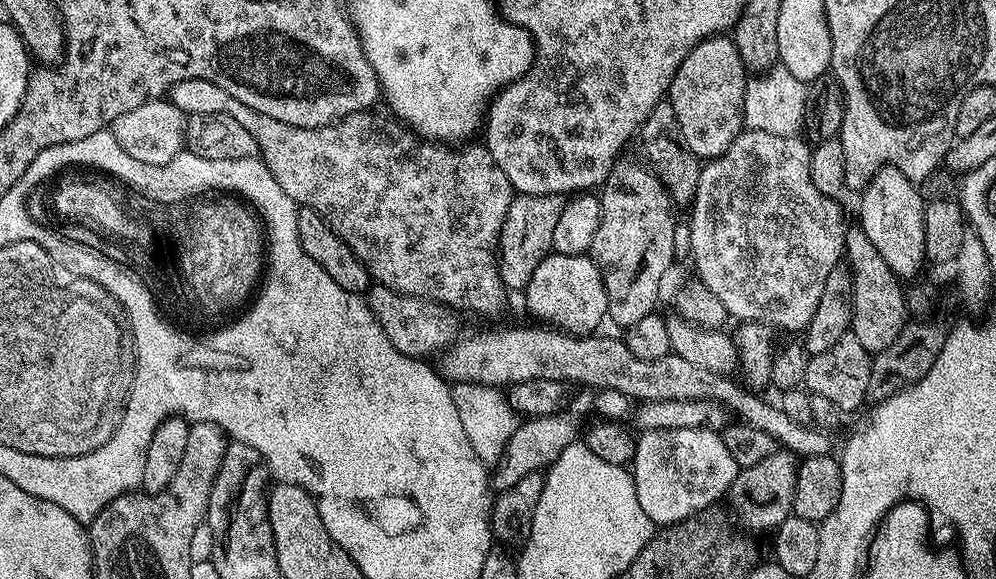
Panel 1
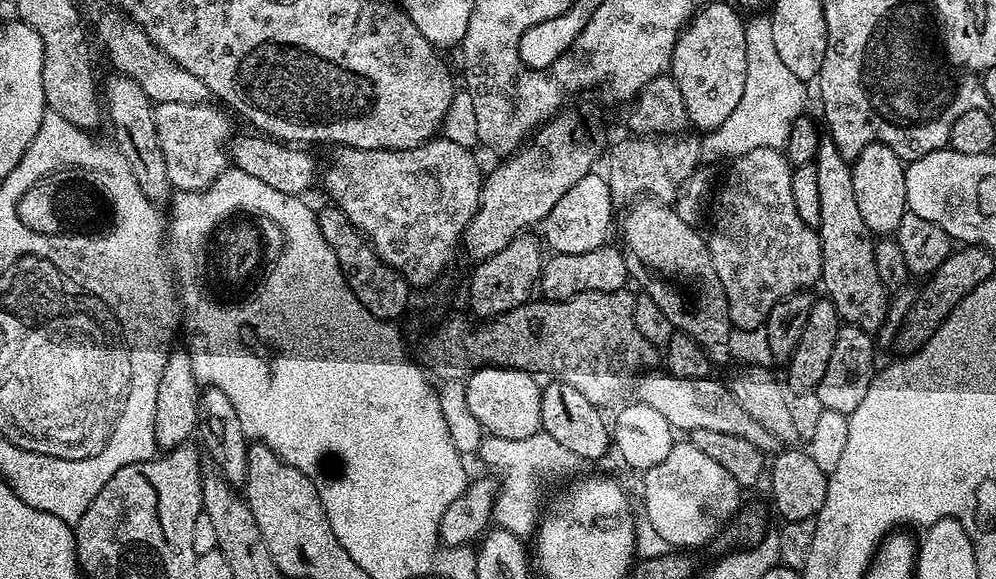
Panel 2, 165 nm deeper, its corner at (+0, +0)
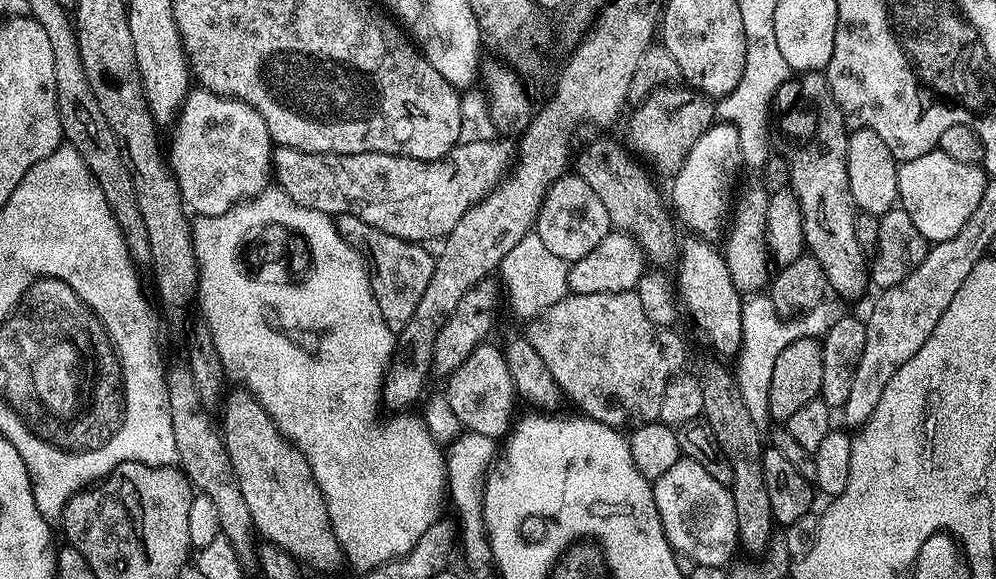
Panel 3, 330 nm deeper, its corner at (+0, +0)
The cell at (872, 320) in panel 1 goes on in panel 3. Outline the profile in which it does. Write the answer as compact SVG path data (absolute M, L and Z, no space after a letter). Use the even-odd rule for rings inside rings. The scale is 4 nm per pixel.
M818 72L792 74L786 82L782 82L782 86L778 86L770 109L770 144L775 155L787 162L790 187L800 203L807 251L816 259L818 266L822 266L829 289L837 297L848 300L858 297L870 284L866 273L866 253L858 246L858 238L854 238L854 218L858 209L850 194L850 178L846 170L849 135L849 125L844 122L838 102L834 102L827 75Z

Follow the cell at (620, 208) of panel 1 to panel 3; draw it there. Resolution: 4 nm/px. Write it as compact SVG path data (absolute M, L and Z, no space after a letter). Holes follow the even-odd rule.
M687 86L655 88L635 108L636 113L628 124L628 136L633 144L631 147L641 157L646 156L656 167L669 174L679 172L690 150L694 150L694 142L698 142L698 138L702 138L702 134L706 134L706 130L717 119L713 97Z

